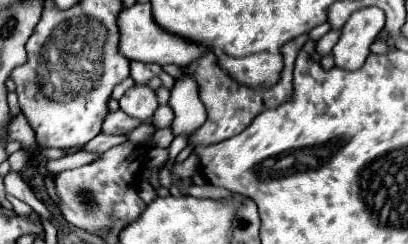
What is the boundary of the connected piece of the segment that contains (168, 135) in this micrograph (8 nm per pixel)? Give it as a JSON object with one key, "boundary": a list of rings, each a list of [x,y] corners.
{"boundary":[[[156,128],[154,134],[152,134],[152,140],[154,140],[156,148],[168,148],[172,138],[174,138],[174,134],[172,134],[170,128]]]}

